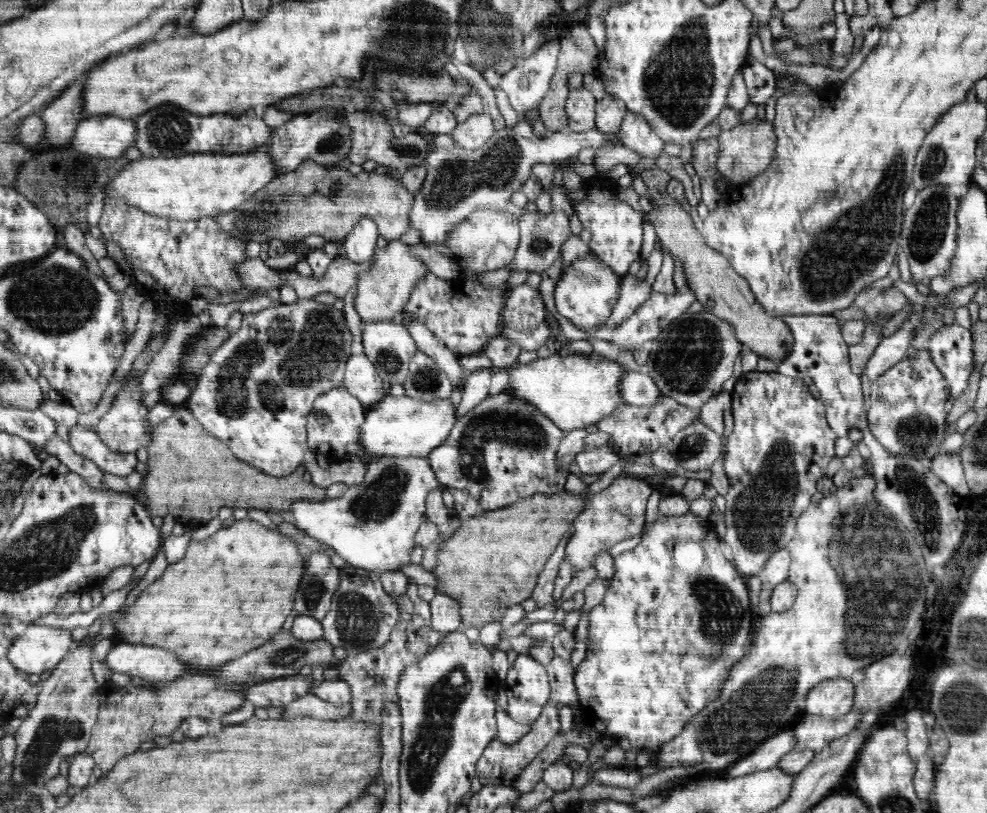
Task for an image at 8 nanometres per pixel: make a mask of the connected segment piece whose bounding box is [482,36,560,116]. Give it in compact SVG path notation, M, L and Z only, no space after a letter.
M560 36L554 38L554 40L548 40L538 52L534 52L532 56L528 56L528 58L520 61L512 70L504 75L498 74L494 69L489 68L482 72L482 76L484 76L490 87L502 89L506 92L513 109L520 116L524 116L527 112L536 111L539 109L540 100L547 95L552 76L555 75L559 42Z

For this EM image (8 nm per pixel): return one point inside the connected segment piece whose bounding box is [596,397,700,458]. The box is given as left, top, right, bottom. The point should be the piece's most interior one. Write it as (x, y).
(634, 429)

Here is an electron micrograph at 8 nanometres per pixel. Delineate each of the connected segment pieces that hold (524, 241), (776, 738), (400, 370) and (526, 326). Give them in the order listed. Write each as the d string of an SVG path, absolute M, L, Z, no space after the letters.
M553 208L548 214L543 214L537 210L523 215L524 218L520 220L522 226L519 227L520 244L518 250L516 250L514 260L508 264L508 270L511 273L527 272L528 275L532 272L540 273L554 264L554 261L560 255L565 240L572 234L568 225L569 217L564 211L554 211Z
M787 728L783 732L768 737L764 744L758 744L748 756L744 757L744 760L738 760L736 764L725 769L723 778L734 778L774 768L776 762L796 746L794 735Z
M397 320L368 322L363 328L362 340L364 354L374 363L374 368L386 386L403 384L409 372L409 360L418 350L415 340Z
M522 283L506 294L501 310L502 327L528 331L536 328L546 318L542 294L536 287Z

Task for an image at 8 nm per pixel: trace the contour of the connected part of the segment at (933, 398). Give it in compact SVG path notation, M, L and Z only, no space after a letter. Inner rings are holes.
M928 348L901 361L883 372L871 384L867 421L874 438L890 454L903 454L915 459L932 459L943 452L940 448L946 430L946 414L952 402L950 387L940 369L932 361ZM912 374L918 374L913 378Z

